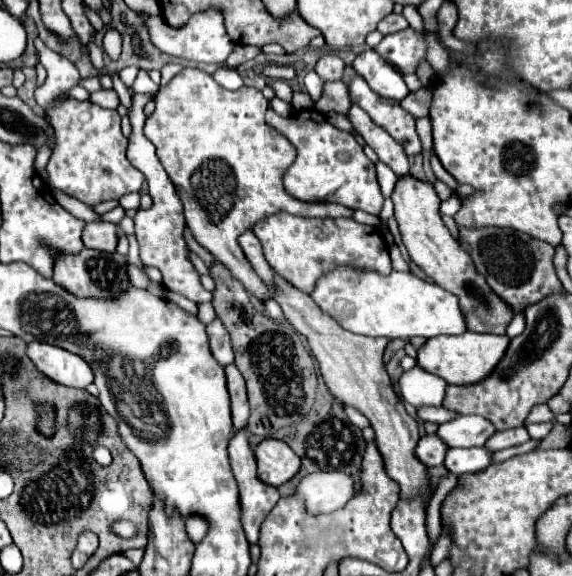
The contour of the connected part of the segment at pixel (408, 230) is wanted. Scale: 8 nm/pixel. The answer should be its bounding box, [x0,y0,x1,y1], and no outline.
[392,178,514,334]

